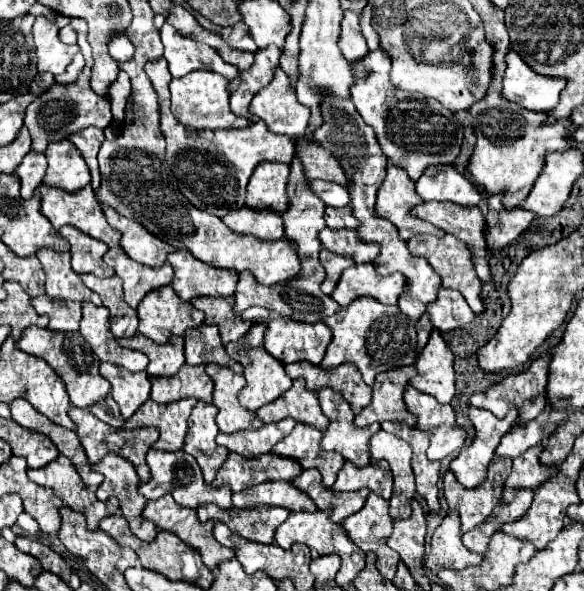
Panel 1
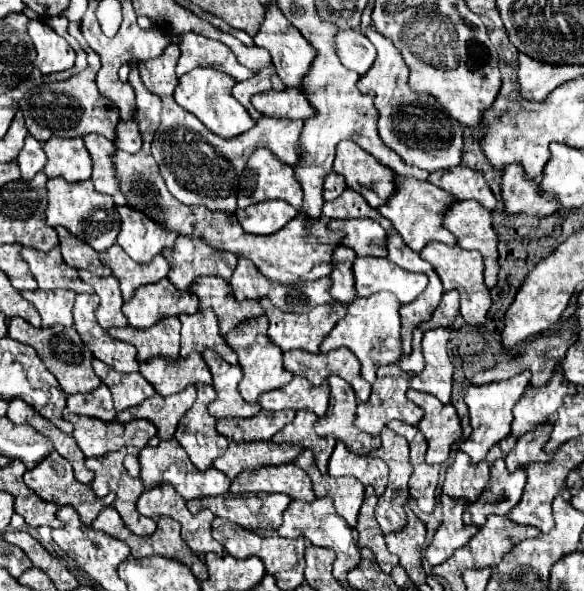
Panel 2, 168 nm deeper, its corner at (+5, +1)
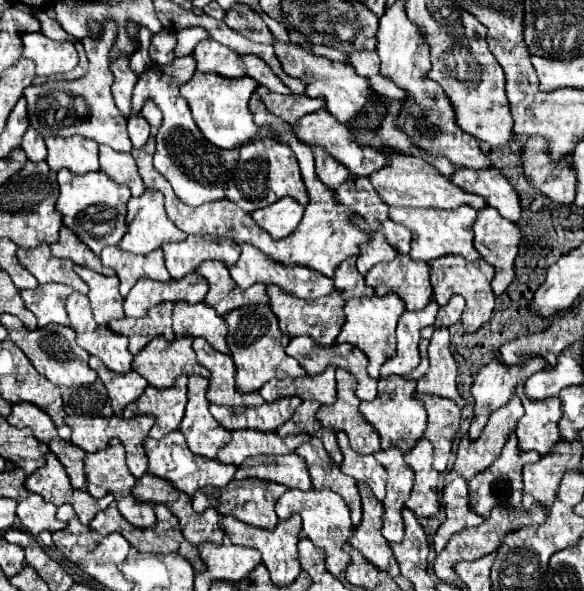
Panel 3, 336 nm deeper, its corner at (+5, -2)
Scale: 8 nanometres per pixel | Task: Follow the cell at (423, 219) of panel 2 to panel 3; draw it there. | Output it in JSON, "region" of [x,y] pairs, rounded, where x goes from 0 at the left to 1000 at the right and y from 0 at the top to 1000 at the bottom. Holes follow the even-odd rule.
{"region":[[[789,347],[783,354],[666,354],[666,367],[676,377],[693,381],[707,394],[704,408],[704,438],[738,442],[759,431],[789,431],[796,438],[820,438],[820,428],[810,421],[810,377],[817,357],[810,350]]]}

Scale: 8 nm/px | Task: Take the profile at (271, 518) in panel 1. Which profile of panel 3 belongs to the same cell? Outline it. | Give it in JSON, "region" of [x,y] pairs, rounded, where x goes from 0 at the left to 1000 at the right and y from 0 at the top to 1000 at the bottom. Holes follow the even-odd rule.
{"region":[[[416,810],[416,814],[396,814],[389,824],[382,827],[341,827],[327,844],[330,844],[330,861],[337,868],[351,865],[354,858],[372,861],[378,871],[399,871],[409,882],[443,892],[443,895],[471,895],[478,878],[471,871],[471,851],[478,848],[478,841],[488,834],[491,827],[485,821],[474,817],[457,817],[457,814],[443,814],[443,810]]]}

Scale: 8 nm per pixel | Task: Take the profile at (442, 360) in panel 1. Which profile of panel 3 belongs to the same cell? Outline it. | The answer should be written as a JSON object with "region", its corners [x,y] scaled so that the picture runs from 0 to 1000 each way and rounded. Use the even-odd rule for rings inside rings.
{"region":[[[745,557],[735,577],[735,628],[724,645],[714,648],[717,665],[759,668],[762,675],[779,679],[786,689],[796,689],[793,672],[783,662],[783,614],[769,594],[769,557]]]}

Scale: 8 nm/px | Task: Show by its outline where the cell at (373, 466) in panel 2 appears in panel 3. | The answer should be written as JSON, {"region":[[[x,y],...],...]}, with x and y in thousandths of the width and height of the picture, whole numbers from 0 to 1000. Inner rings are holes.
{"region":[[[587,729],[577,733],[577,746],[587,766],[584,797],[618,817],[628,817],[642,841],[649,848],[659,844],[659,817],[663,817],[663,797],[639,770],[615,770],[598,756],[598,743]]]}

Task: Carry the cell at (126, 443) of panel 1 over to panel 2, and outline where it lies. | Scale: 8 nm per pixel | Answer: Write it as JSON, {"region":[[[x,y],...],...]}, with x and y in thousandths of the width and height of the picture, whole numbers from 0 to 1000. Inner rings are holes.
{"region":[[[111,694],[111,707],[128,721],[128,731],[125,731],[125,741],[132,745],[135,758],[142,761],[142,768],[149,775],[156,772],[170,772],[170,768],[180,768],[180,765],[190,765],[190,761],[204,761],[204,758],[217,758],[221,761],[221,802],[228,809],[238,805],[238,765],[241,758],[252,755],[255,741],[265,738],[265,721],[259,717],[259,711],[224,711],[217,717],[204,717],[204,714],[176,714],[176,711],[163,711],[163,707],[152,707],[152,704],[135,704],[135,701],[122,701]]]}

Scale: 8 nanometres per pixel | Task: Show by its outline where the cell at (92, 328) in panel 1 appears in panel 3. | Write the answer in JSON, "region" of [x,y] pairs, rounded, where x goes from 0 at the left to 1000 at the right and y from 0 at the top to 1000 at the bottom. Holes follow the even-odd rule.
{"region":[[[125,492],[115,506],[115,530],[122,557],[132,563],[132,580],[149,597],[170,604],[193,631],[224,628],[228,601],[217,594],[217,574],[193,563],[187,553],[163,547],[149,499]]]}

